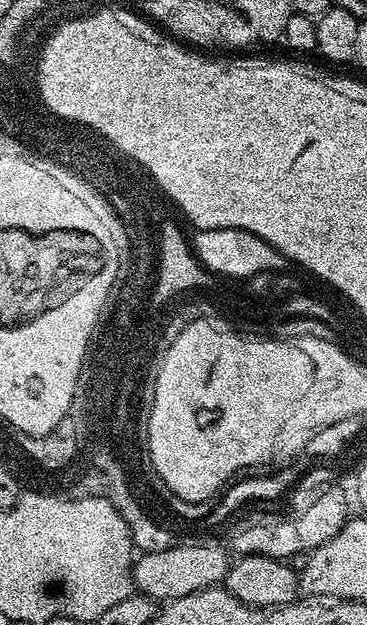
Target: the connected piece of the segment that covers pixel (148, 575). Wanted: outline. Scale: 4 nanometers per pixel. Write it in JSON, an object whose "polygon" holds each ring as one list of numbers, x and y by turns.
{"polygon":[[176,543,169,551,143,553,134,562,133,576,138,592,154,597,156,602,175,601,178,597,193,595,202,589,218,586,227,576,229,556,219,545,183,545]]}

